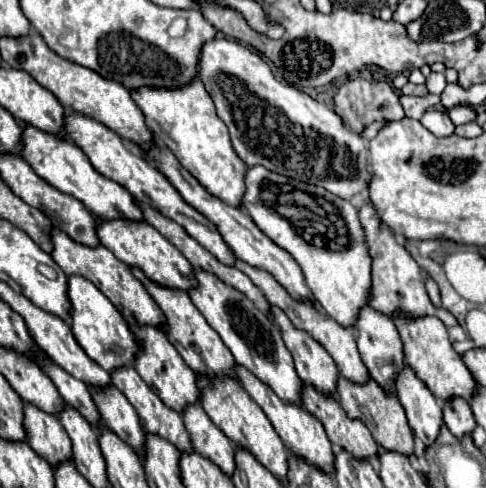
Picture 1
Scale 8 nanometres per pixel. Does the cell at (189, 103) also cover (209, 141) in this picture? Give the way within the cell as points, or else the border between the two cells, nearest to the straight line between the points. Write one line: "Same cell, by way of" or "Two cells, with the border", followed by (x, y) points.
Same cell, by way of (186, 128)

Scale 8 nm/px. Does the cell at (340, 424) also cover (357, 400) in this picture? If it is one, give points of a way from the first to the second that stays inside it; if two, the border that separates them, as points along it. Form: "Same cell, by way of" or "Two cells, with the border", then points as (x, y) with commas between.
Two cells, with the border (336, 399), (351, 420), (361, 420), (369, 429), (371, 436), (373, 436), (381, 450)

